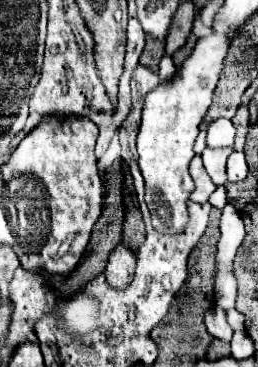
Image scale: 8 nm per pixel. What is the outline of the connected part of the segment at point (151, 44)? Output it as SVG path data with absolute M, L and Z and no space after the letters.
M147 36L145 38L145 48L143 48L143 54L139 58L139 62L151 70L157 70L159 68L159 60L161 56L165 54L165 48L163 48L163 42L159 40L153 40L153 36Z

